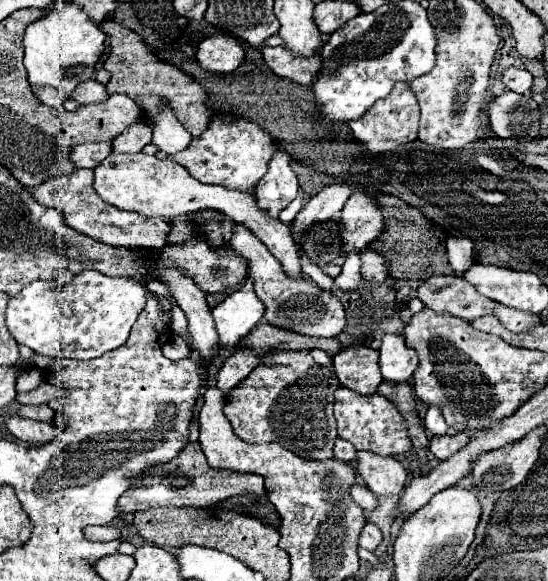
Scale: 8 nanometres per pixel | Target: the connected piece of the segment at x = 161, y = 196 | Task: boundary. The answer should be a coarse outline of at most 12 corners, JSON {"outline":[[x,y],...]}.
{"outline":[[114,154],[94,168],[108,204],[174,218],[222,210],[302,272],[290,226],[254,196],[202,184],[168,158]]}

